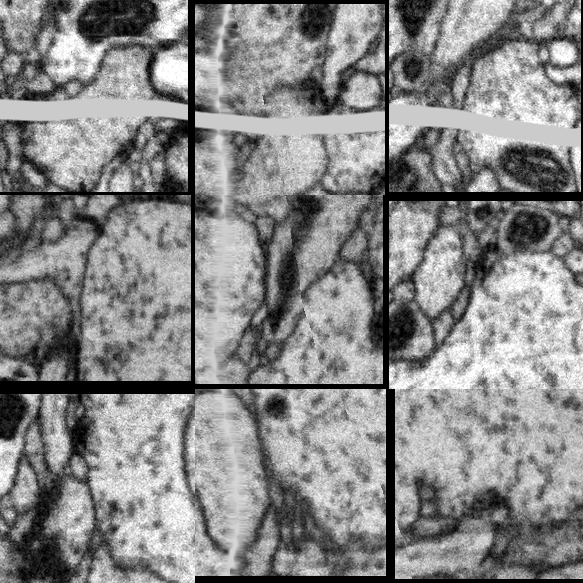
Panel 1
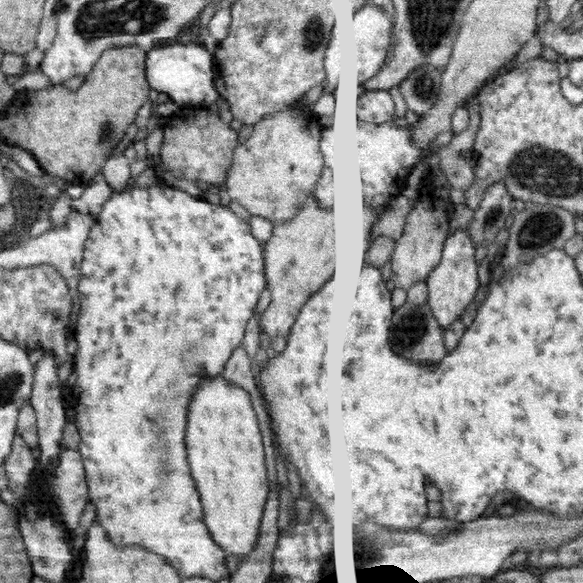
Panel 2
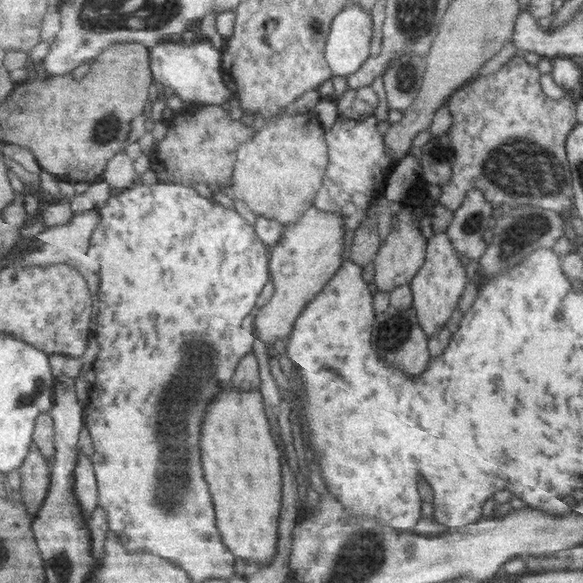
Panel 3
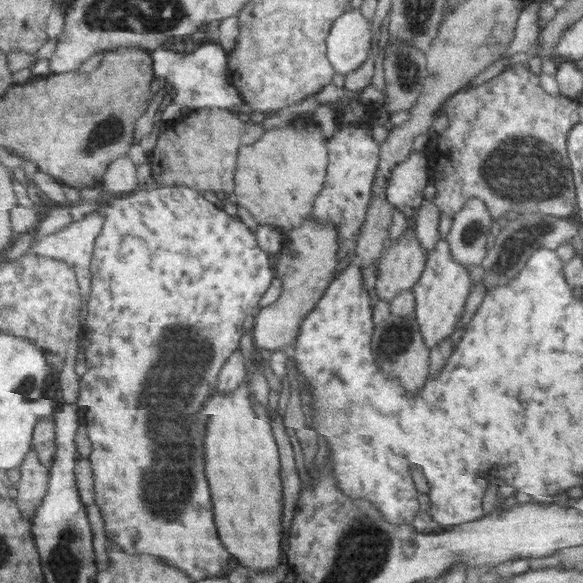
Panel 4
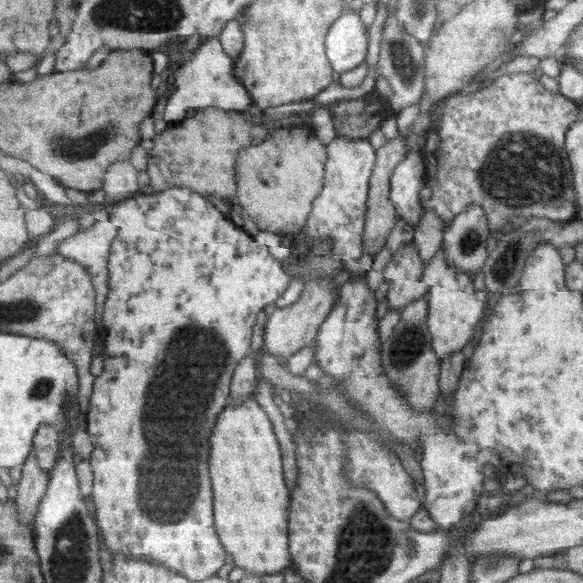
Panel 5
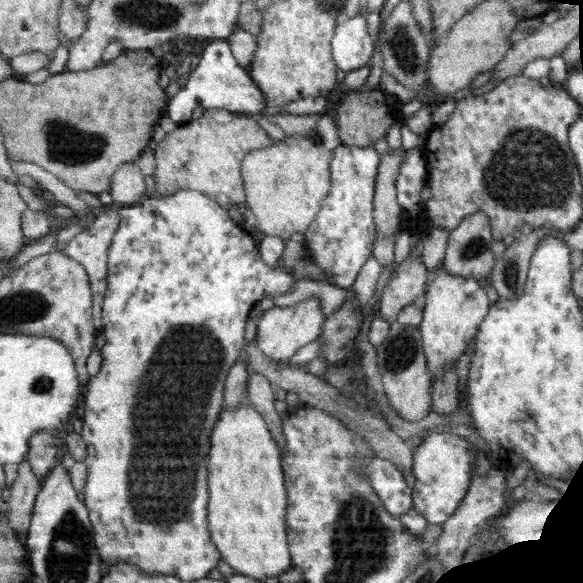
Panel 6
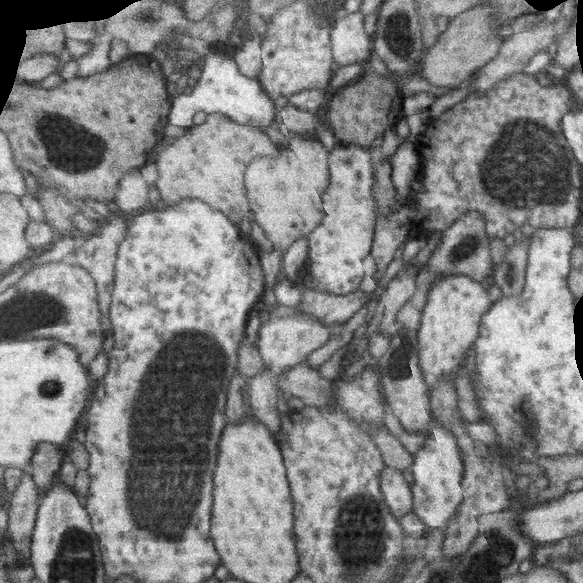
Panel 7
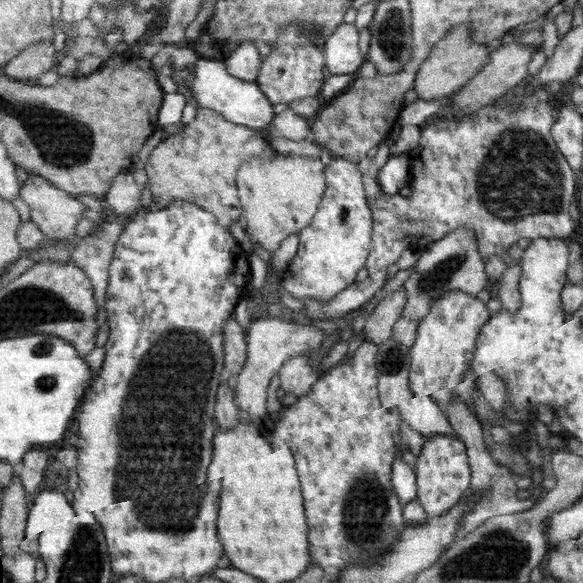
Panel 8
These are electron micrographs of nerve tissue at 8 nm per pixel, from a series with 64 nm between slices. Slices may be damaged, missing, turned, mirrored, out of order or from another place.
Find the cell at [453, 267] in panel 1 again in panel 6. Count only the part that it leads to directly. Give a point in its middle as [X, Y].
[454, 306]

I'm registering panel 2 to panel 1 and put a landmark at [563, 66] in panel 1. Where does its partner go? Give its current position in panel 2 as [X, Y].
[581, 85]

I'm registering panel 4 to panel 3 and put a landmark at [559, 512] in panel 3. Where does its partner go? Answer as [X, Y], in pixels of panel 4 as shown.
[558, 510]

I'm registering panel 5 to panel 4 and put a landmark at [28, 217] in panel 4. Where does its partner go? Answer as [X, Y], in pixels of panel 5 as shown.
[40, 219]

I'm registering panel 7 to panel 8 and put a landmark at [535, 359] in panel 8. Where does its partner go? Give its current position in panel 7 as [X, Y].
[525, 356]

